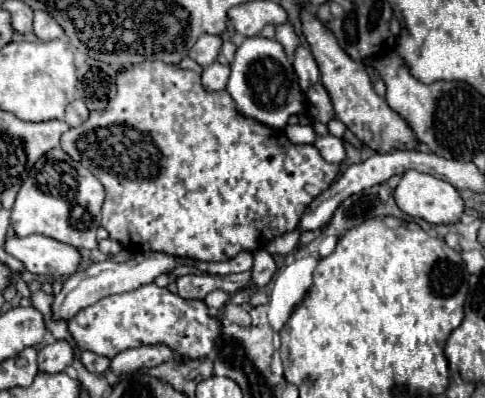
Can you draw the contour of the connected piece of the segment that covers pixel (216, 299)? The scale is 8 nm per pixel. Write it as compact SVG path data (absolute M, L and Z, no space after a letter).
M213 290L213 292L207 294L207 298L205 298L203 302L205 302L209 308L221 310L221 308L225 306L225 302L227 302L227 294L225 294L223 290Z

